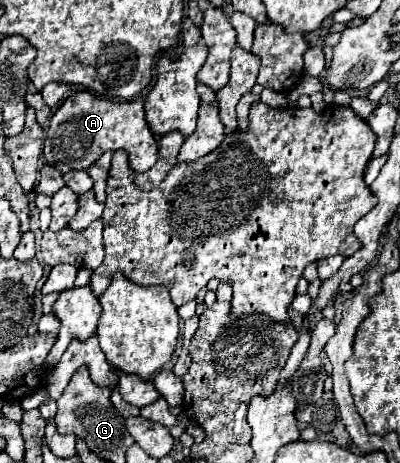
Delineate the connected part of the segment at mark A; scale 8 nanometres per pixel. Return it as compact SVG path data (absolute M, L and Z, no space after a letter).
M76 92L66 98L46 130L44 158L60 174L70 170L88 170L104 152L124 150L128 154L130 168L136 174L148 172L158 160L158 142L144 120L144 106L140 100L132 102L112 102L96 98L90 92Z

